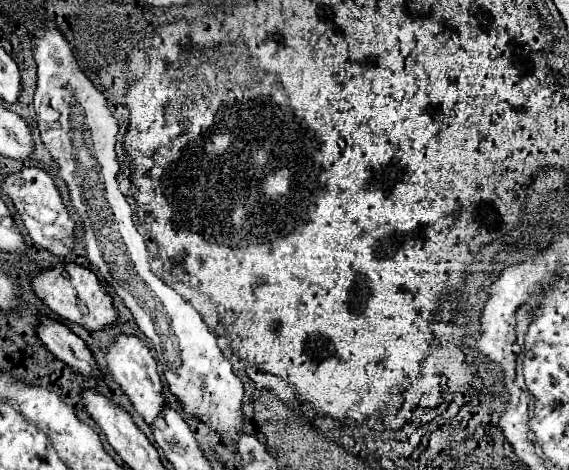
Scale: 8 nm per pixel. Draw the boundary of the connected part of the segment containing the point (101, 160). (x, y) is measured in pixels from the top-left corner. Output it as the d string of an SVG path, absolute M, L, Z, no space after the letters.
M52 22L30 32L30 38L38 66L38 88L34 96L36 122L46 150L52 158L56 156L60 176L70 190L72 208L84 222L88 262L98 268L134 314L138 328L156 350L158 368L164 374L170 392L178 398L184 412L208 424L224 446L238 452L244 424L242 382L232 372L228 358L216 344L216 336L202 322L200 314L150 272L150 254L144 236L136 230L130 204L116 182L120 170L115 151L118 122L112 116L104 94L80 70L68 40Z

